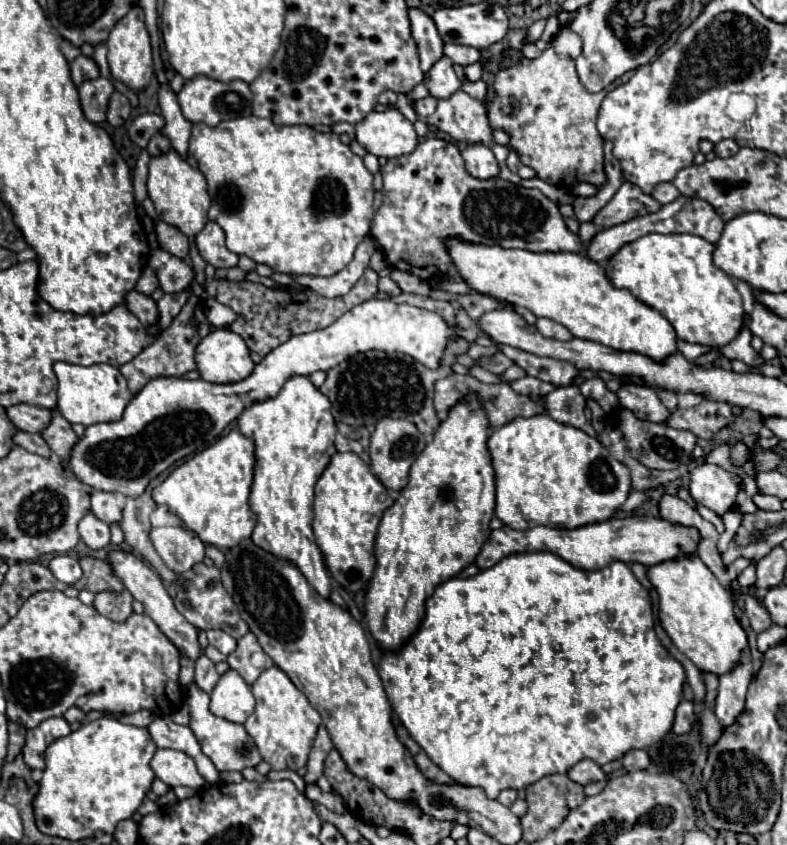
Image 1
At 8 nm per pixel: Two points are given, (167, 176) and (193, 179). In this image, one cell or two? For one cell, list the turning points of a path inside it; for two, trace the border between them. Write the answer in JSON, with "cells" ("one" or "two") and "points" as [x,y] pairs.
{"cells":"one","points":[[171,182],[179,186],[182,177]]}

